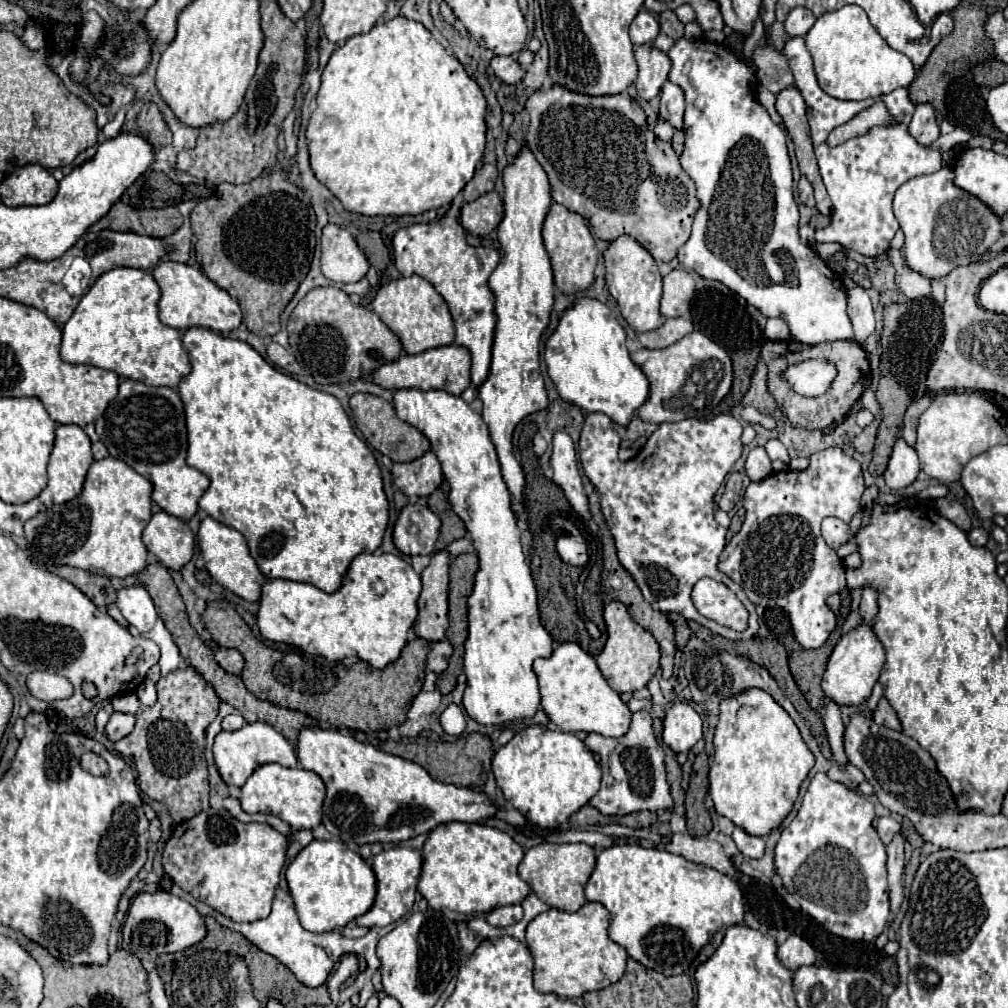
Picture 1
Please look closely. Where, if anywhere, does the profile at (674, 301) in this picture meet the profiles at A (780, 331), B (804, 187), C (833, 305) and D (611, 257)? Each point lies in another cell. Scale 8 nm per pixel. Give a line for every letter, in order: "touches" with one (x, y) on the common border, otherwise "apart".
A: apart
B: apart
C: touches (688, 270)
D: touches (660, 299)

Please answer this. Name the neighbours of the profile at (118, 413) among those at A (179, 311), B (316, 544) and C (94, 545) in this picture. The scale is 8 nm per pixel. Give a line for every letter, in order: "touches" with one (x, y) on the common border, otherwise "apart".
A: apart
B: touches (187, 449)
C: touches (138, 473)

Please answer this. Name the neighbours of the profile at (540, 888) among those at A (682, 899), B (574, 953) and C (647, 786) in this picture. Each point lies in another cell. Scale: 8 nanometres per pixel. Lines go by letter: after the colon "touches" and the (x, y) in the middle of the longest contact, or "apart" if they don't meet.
A: touches (589, 877)
B: touches (566, 910)
C: apart

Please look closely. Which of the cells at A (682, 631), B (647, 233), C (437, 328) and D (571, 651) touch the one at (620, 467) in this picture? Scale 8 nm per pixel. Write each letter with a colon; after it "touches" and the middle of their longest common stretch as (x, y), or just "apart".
A: touches (678, 613)
B: apart
C: apart
D: apart

